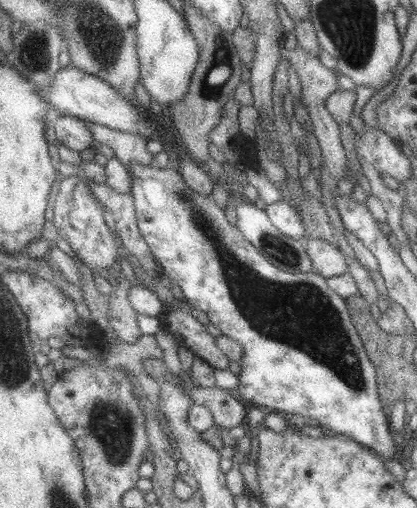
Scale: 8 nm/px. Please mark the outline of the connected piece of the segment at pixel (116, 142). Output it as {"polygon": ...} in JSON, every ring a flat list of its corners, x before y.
{"polygon":[[83,120,83,124,89,126,91,138,110,147,114,157,119,158,124,165,129,165,131,162,139,162,141,165,151,163,152,154,145,148,148,139,142,135,111,130,86,120]]}

